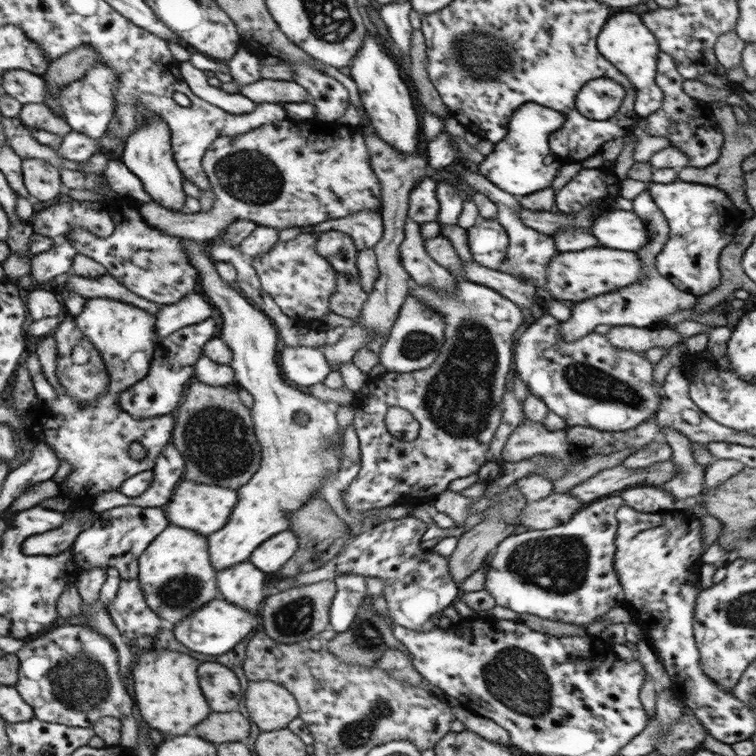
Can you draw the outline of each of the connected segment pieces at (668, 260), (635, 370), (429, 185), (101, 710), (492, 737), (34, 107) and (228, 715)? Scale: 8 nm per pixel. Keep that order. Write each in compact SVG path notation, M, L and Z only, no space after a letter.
M649 182L648 190L668 221L669 239L656 258L656 268L675 288L697 298L710 293L721 282L719 259L722 249L732 243L737 228L746 219L732 199L719 188L682 182Z
M548 311L519 331L519 342L514 349L516 372L518 377L528 386L534 397L544 401L549 410L561 416L568 427L595 428L602 432L620 432L630 430L642 424L652 414L656 414L661 402L664 386L658 387L653 378L654 364L644 353L630 349L614 348L606 335L592 332L580 340L565 340L561 336L560 323Z
M431 177L421 180L409 194L409 222L436 222L440 207L437 199L437 182Z
M65 622L36 640L26 641L16 656L20 658L21 668L20 682L16 683L14 688L33 705L38 720L70 727L93 728L102 717L112 716L120 719L131 715L134 702L126 692L125 680L121 677L120 657L109 637L79 623Z
M460 705L452 708L455 719L461 720L468 732L474 732L480 738L502 746L511 746L507 730L498 726L493 720L478 716Z
M23 104L19 112L19 119L25 126L38 128L38 130L48 130L63 136L72 131L72 127L67 123L63 115L57 115L51 108L45 104Z
M214 712L202 724L196 724L194 730L196 736L210 742L238 742L250 734L250 722L240 712Z

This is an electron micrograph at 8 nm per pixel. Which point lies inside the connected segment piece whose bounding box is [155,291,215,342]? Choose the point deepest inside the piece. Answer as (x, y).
(193, 309)

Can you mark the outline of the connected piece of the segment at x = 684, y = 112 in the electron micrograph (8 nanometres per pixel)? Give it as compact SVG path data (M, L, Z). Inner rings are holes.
M660 53L657 58L655 83L663 92L662 106L656 112L651 112L645 117L647 132L655 137L665 136L669 140L669 144L679 148L688 157L688 166L706 168L718 160L725 138L708 103L697 102L696 99L688 96L683 91L683 80L674 59ZM671 124L677 128L676 132L669 132Z

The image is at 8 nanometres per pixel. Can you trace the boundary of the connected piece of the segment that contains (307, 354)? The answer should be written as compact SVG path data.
M285 346L280 352L280 370L284 380L297 388L322 383L331 368L321 348Z

